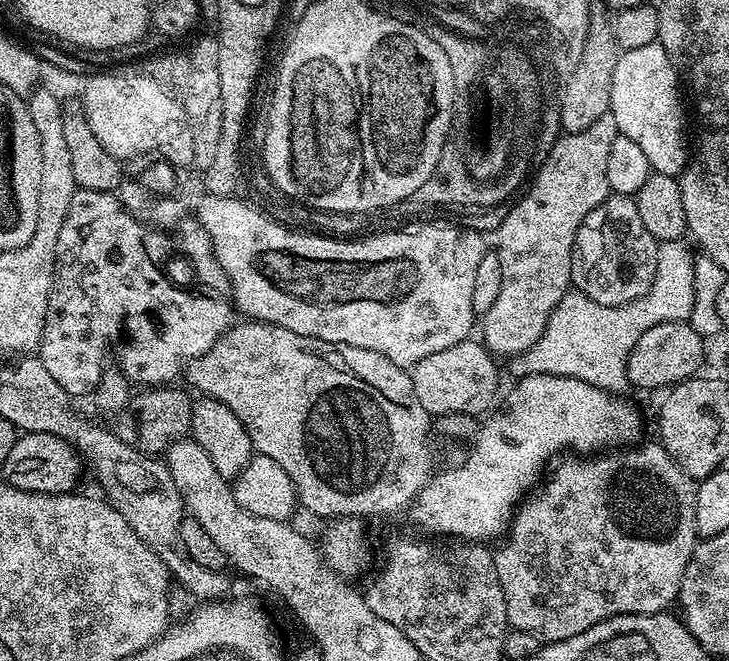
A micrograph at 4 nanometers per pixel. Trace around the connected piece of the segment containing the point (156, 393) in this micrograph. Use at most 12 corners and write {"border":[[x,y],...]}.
{"border":[[178,386],[133,395],[117,438],[164,454],[189,435],[193,397]]}

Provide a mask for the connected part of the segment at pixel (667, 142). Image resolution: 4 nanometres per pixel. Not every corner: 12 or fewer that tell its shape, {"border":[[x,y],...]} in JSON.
{"border":[[621,52],[610,115],[653,172],[687,168],[677,65]]}

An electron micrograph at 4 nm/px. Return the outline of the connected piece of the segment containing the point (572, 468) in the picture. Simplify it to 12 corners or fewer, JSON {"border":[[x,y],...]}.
{"border":[[572,454],[494,552],[540,642],[677,603],[697,481]]}

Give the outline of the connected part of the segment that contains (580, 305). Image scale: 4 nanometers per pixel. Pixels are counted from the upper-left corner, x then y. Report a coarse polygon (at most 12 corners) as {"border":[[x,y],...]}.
{"border":[[657,250],[649,292],[599,305],[570,290],[513,377],[554,374],[613,394],[634,342],[691,321],[696,260]]}

